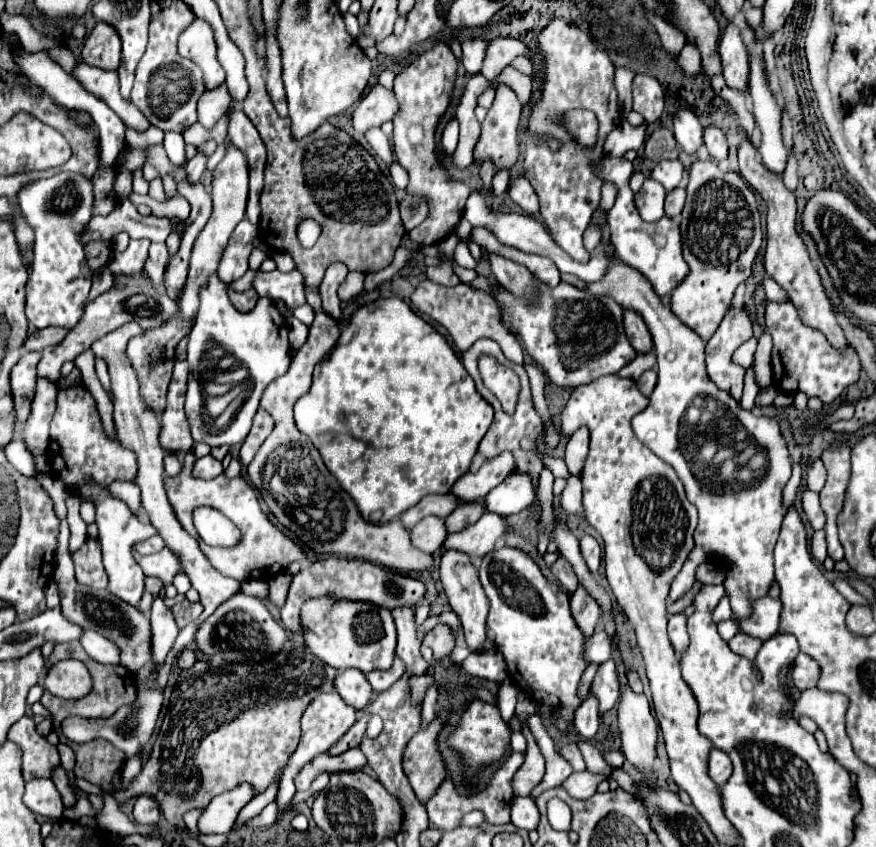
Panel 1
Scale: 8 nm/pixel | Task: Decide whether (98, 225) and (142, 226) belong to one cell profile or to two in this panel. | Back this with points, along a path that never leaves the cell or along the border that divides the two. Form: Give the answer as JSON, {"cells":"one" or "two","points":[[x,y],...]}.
{"cells":"one","points":[[120,222]]}

